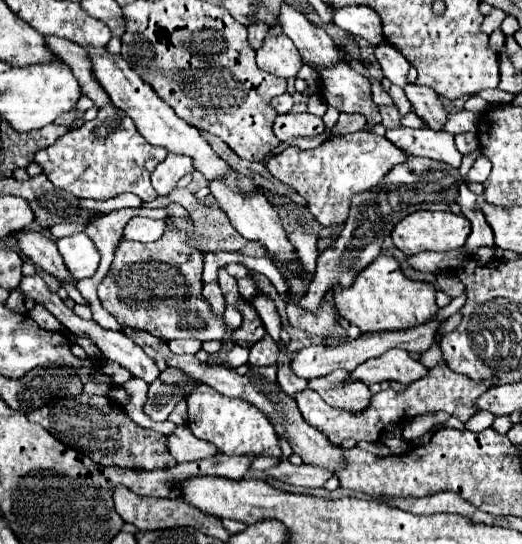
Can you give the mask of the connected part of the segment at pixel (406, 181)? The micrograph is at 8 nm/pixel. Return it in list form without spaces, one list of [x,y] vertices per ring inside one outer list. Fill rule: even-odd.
[[[409,156],[403,164],[393,166],[375,188],[365,190],[361,194],[355,194],[351,198],[347,222],[343,224],[339,238],[325,252],[319,254],[317,268],[315,268],[311,284],[309,284],[309,290],[301,300],[297,300],[297,306],[315,314],[323,302],[323,296],[333,286],[337,286],[337,284],[351,286],[355,282],[357,274],[363,272],[381,254],[383,236],[389,236],[401,218],[405,218],[407,214],[413,214],[417,210],[447,210],[451,200],[455,200],[461,206],[461,212],[471,222],[471,234],[465,242],[465,250],[473,254],[481,246],[493,248],[495,246],[493,244],[493,230],[485,222],[483,212],[477,210],[477,206],[475,206],[477,194],[473,194],[467,188],[459,170],[453,170],[453,166],[445,166],[443,162],[437,162],[431,158]]]

